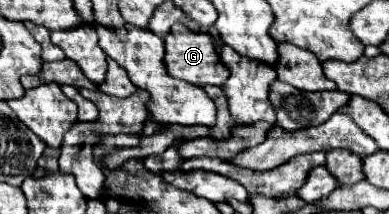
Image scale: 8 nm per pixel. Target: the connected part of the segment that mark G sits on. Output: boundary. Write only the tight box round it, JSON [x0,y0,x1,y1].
[165,25,229,85]

